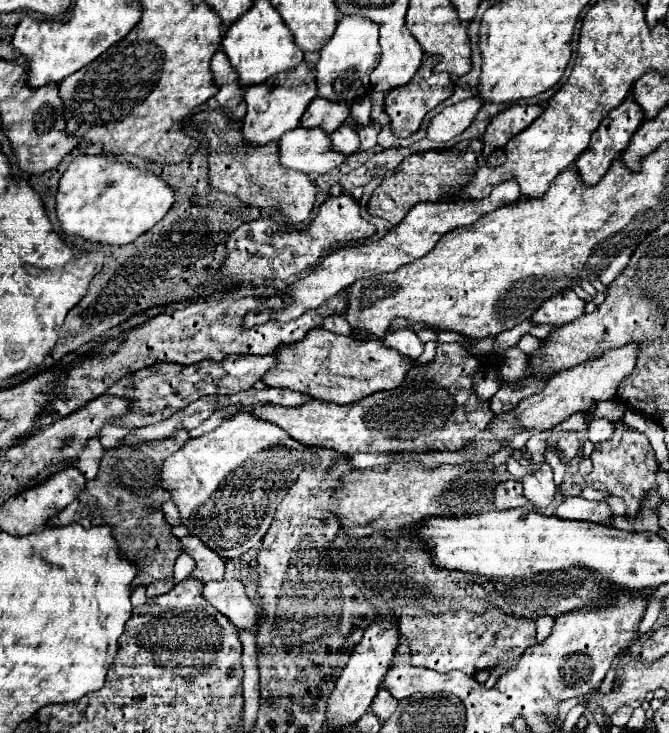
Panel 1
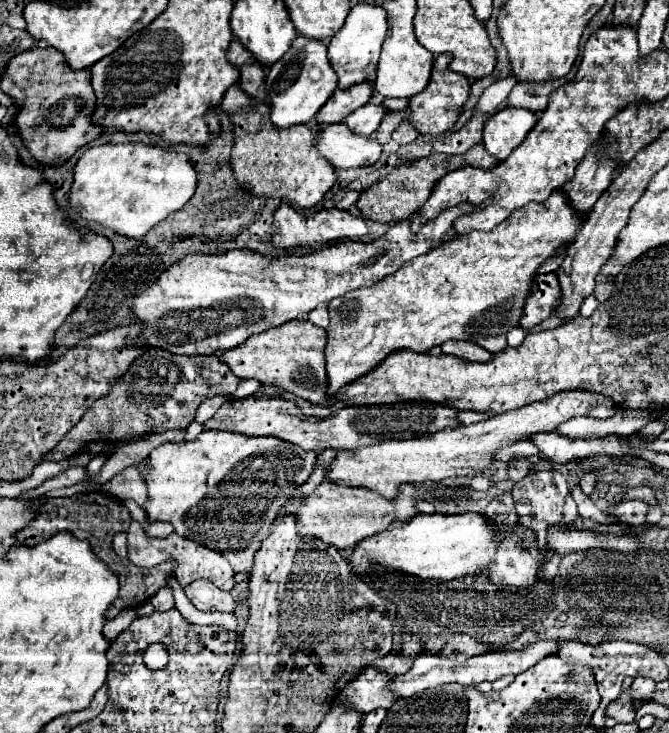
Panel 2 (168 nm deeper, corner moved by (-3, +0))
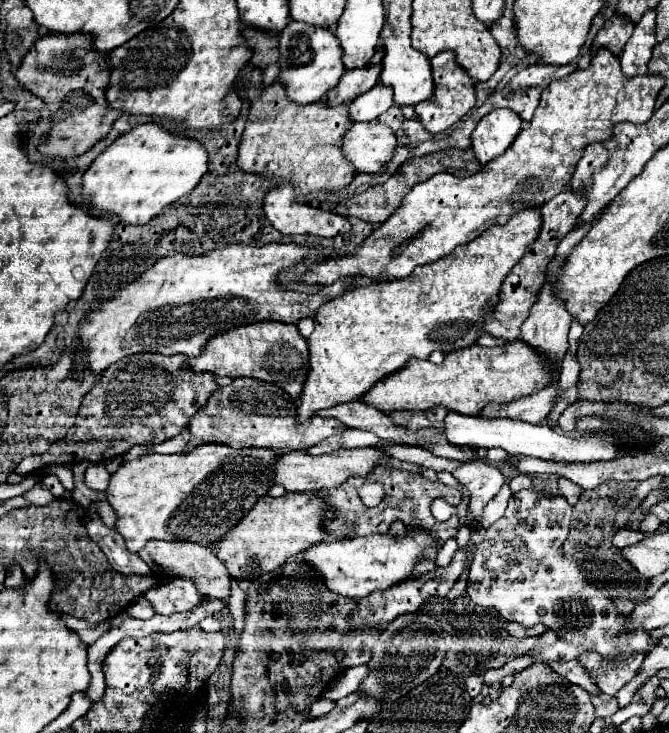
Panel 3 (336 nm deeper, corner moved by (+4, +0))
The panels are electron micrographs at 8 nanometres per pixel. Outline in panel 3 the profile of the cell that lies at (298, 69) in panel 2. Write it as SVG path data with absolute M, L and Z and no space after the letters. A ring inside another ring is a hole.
M290 22L278 36L278 50L280 50L280 74L278 82L284 84L286 96L296 106L314 104L324 98L324 94L334 88L344 74L342 52L338 46L336 36L328 28L308 26L302 22Z

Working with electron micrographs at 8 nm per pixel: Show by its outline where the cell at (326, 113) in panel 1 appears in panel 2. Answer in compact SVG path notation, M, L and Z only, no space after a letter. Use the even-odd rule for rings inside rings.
M359 82L359 84L355 84L355 86L347 88L347 90L335 90L335 94L327 100L323 110L319 110L315 120L319 124L343 122L343 118L347 114L351 114L359 106L367 104L371 100L371 96L373 96L371 82Z

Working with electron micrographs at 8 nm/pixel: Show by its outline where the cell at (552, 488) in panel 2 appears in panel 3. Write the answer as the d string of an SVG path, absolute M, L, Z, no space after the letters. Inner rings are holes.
M538 488L514 492L504 516L488 528L472 560L466 596L484 608L494 608L510 622L524 626L542 622L546 628L564 634L564 640L606 658L614 658L618 652L648 652L648 634L644 628L638 628L636 634L612 638L624 632L624 616L616 614L614 602L608 600L606 592L590 586L590 578L574 558L560 554L560 546L568 536L570 518L572 506L560 494L546 494Z

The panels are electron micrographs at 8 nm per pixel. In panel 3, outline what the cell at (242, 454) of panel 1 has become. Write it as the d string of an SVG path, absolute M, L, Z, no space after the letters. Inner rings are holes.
M200 444L188 452L182 454L148 454L134 458L130 462L124 462L110 478L110 486L106 490L108 502L118 514L116 530L126 540L126 548L130 552L138 552L148 540L184 540L184 542L196 542L200 546L208 546L208 542L214 542L220 538L220 534L226 534L232 530L232 524L240 522L242 514L246 510L252 510L256 500L268 494L272 484L272 474L266 474L268 466L276 462L276 458L282 456L274 450L264 448L244 448L244 450L232 450L232 446L220 446L220 444Z

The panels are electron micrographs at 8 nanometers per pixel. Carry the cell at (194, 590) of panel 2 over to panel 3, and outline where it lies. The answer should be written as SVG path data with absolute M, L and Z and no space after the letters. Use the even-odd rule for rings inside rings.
M184 578L170 580L170 582L162 584L160 588L150 588L144 596L152 602L152 606L158 614L188 612L204 600L204 596L196 590L196 584L188 582Z

